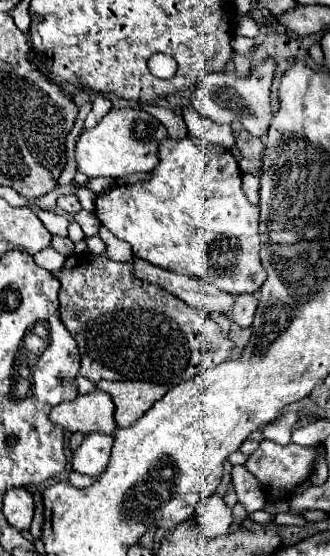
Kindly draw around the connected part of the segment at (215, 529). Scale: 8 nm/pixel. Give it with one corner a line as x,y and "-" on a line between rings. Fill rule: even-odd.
211,495
197,505
195,521
199,523
199,531
205,539
215,539
221,535
229,535
232,524
232,509
223,501
221,495

